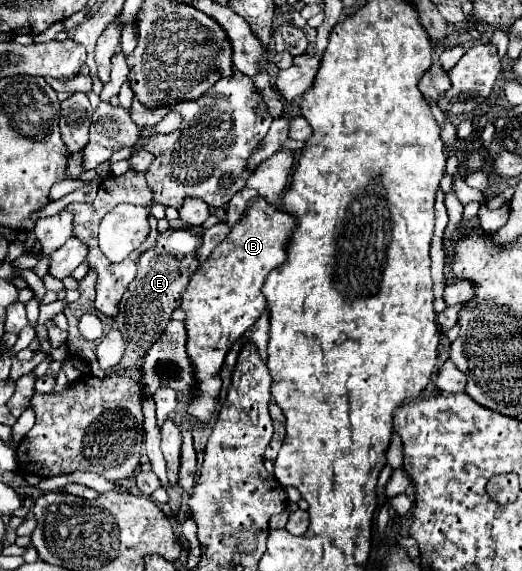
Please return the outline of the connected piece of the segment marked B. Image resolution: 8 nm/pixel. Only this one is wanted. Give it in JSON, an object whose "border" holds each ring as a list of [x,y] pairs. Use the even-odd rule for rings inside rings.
{"border":[[[277,151],[275,155],[271,155],[271,159],[267,159],[267,161],[263,161],[251,175],[249,175],[249,179],[247,179],[247,185],[229,201],[229,207],[227,207],[227,225],[229,227],[233,227],[231,229],[231,233],[227,235],[227,239],[225,241],[221,241],[219,245],[217,245],[217,249],[209,255],[209,259],[205,261],[205,263],[201,263],[201,267],[199,267],[199,271],[195,271],[195,275],[191,275],[191,283],[187,285],[187,291],[183,293],[183,299],[181,299],[181,309],[185,311],[185,329],[187,329],[187,357],[191,357],[191,367],[193,367],[193,371],[195,371],[195,399],[193,401],[189,401],[189,407],[187,407],[187,415],[189,417],[193,417],[197,423],[209,423],[209,419],[213,417],[213,413],[215,413],[215,405],[217,405],[217,397],[219,397],[219,389],[221,389],[221,377],[219,377],[219,369],[221,369],[221,365],[223,365],[223,361],[225,361],[225,355],[227,355],[227,351],[231,349],[231,345],[237,341],[237,339],[241,339],[243,337],[243,333],[249,329],[249,327],[253,327],[255,325],[255,321],[261,317],[261,313],[265,311],[265,297],[263,297],[263,293],[261,293],[261,285],[263,285],[263,281],[265,281],[265,277],[269,275],[269,271],[273,271],[275,267],[279,267],[285,259],[287,259],[287,251],[285,251],[285,247],[287,247],[287,239],[289,239],[289,235],[291,235],[291,231],[293,231],[293,227],[295,227],[295,219],[291,217],[291,215],[287,215],[287,213],[283,213],[281,209],[277,209],[277,207],[273,207],[273,205],[269,205],[271,203],[271,199],[273,199],[273,203],[281,197],[281,193],[285,191],[285,185],[287,185],[287,179],[289,179],[289,173],[291,173],[291,167],[293,167],[293,153],[291,151]],[[253,197],[263,197],[263,199],[257,199],[257,201],[251,201],[251,205],[247,207],[247,203],[249,203],[249,199],[253,199]]]}

